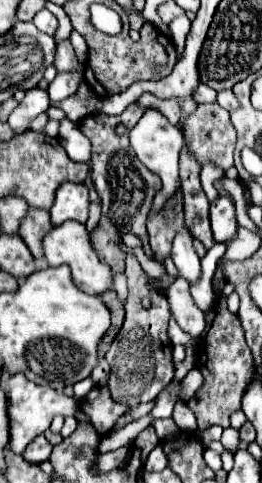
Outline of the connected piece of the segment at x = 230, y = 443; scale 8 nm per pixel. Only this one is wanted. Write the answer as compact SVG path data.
M233 427L225 429L225 431L223 431L223 437L221 437L221 443L223 443L225 449L229 449L231 453L235 453L235 451L239 449L239 443L241 443L241 439L239 439L239 431L235 431Z

